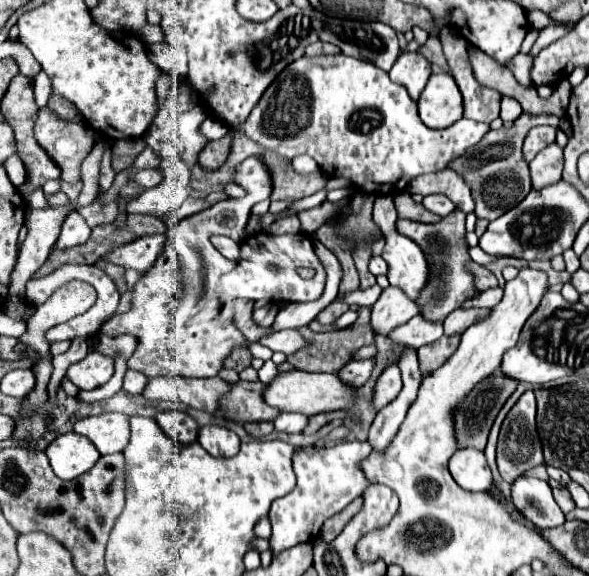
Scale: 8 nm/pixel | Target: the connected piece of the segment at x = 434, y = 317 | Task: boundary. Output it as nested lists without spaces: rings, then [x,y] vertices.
[[[456,209],[448,217],[444,217],[440,223],[434,223],[434,225],[407,219],[398,219],[396,222],[398,233],[414,239],[428,253],[428,259],[432,261],[432,265],[436,265],[436,281],[432,281],[432,285],[424,289],[424,301],[418,303],[424,309],[422,315],[430,321],[444,321],[448,313],[460,307],[462,301],[472,299],[476,295],[472,275],[466,271],[466,263],[470,257],[466,251],[468,245],[464,245],[464,233],[466,233],[464,219],[466,215],[460,209]]]

